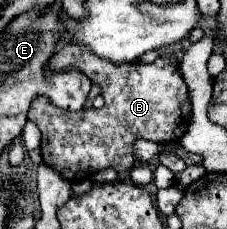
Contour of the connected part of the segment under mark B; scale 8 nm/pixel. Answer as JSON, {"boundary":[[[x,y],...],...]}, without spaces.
{"boundary":[[[64,44],[58,48],[58,52],[50,58],[48,70],[50,72],[64,72],[70,68],[78,68],[82,74],[92,78],[92,84],[100,88],[104,94],[104,106],[102,108],[84,108],[80,112],[62,112],[62,108],[54,106],[46,96],[36,96],[28,120],[36,122],[42,132],[42,158],[44,164],[54,168],[62,174],[68,182],[78,182],[88,178],[88,174],[94,174],[104,168],[114,168],[116,172],[126,172],[134,166],[132,146],[136,140],[152,140],[156,144],[168,144],[176,142],[184,136],[190,120],[190,100],[188,100],[188,88],[184,88],[184,80],[180,80],[178,66],[168,62],[166,58],[158,58],[152,64],[142,62],[130,62],[130,64],[108,64],[108,60],[92,60],[88,52],[80,52],[80,48],[72,44]]]}

